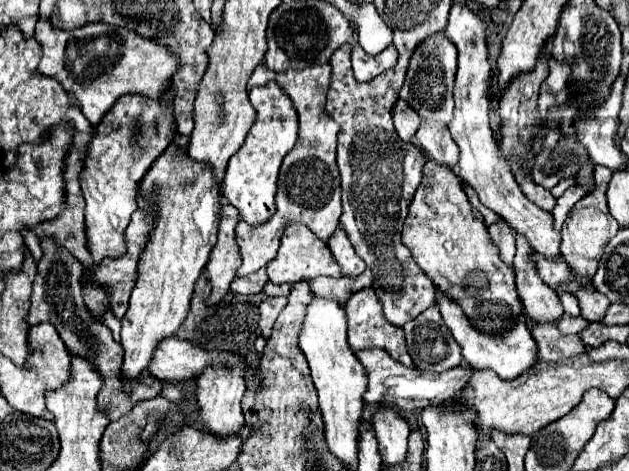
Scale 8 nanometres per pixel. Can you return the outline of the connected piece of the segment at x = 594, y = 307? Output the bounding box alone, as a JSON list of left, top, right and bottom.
[577,289,611,321]

